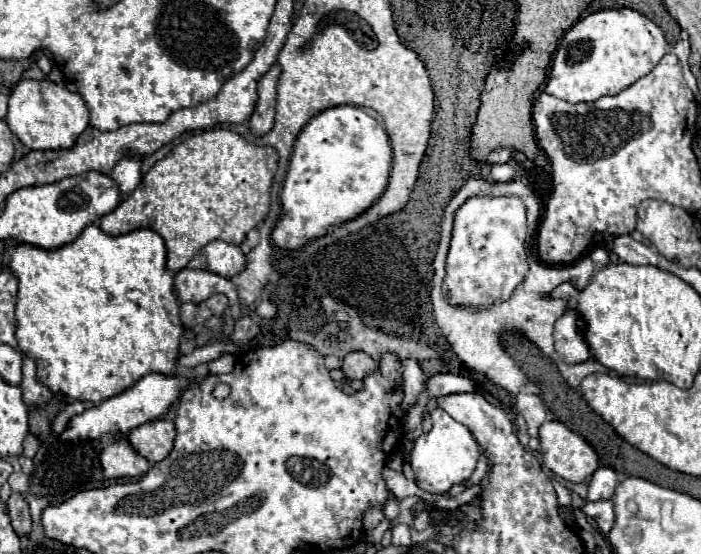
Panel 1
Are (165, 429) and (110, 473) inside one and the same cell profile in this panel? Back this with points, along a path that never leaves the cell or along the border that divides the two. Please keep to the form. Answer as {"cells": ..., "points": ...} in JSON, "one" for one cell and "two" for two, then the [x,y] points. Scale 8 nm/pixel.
{"cells":"two","points":[[111,441],[125,439],[151,465]]}

